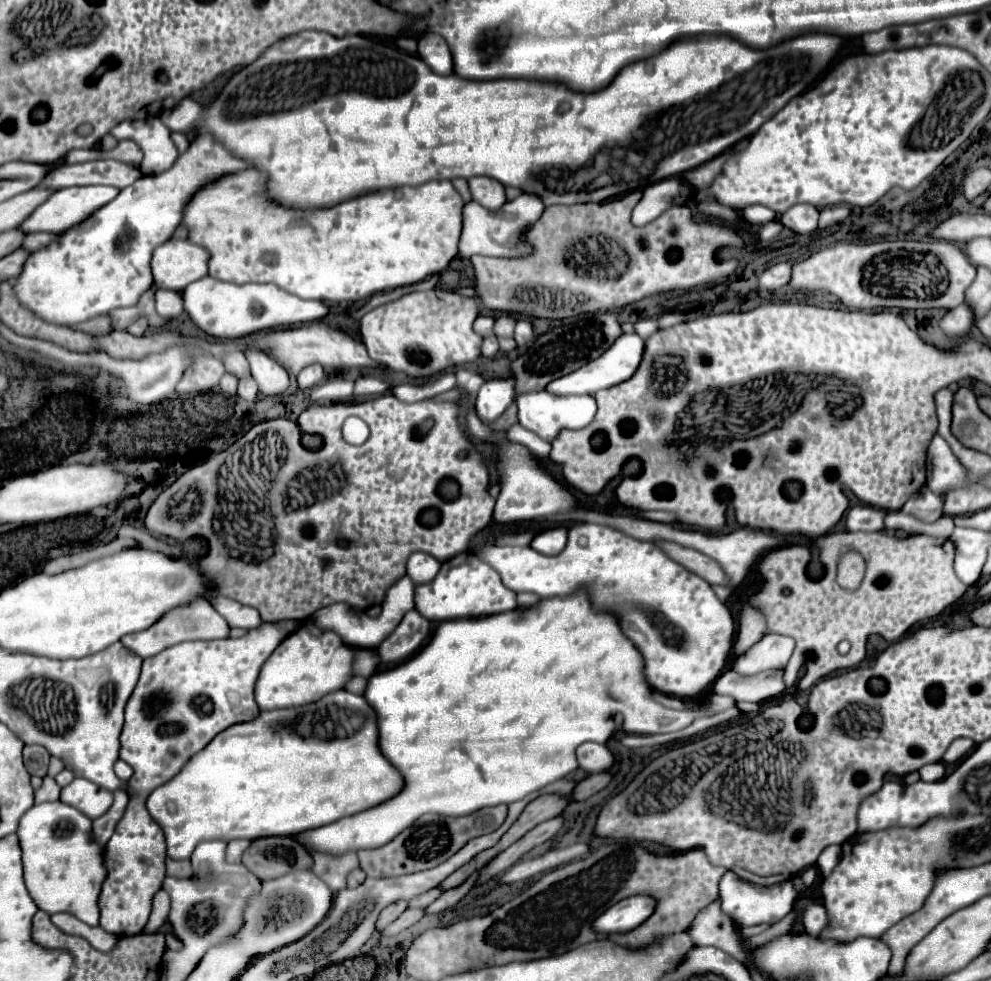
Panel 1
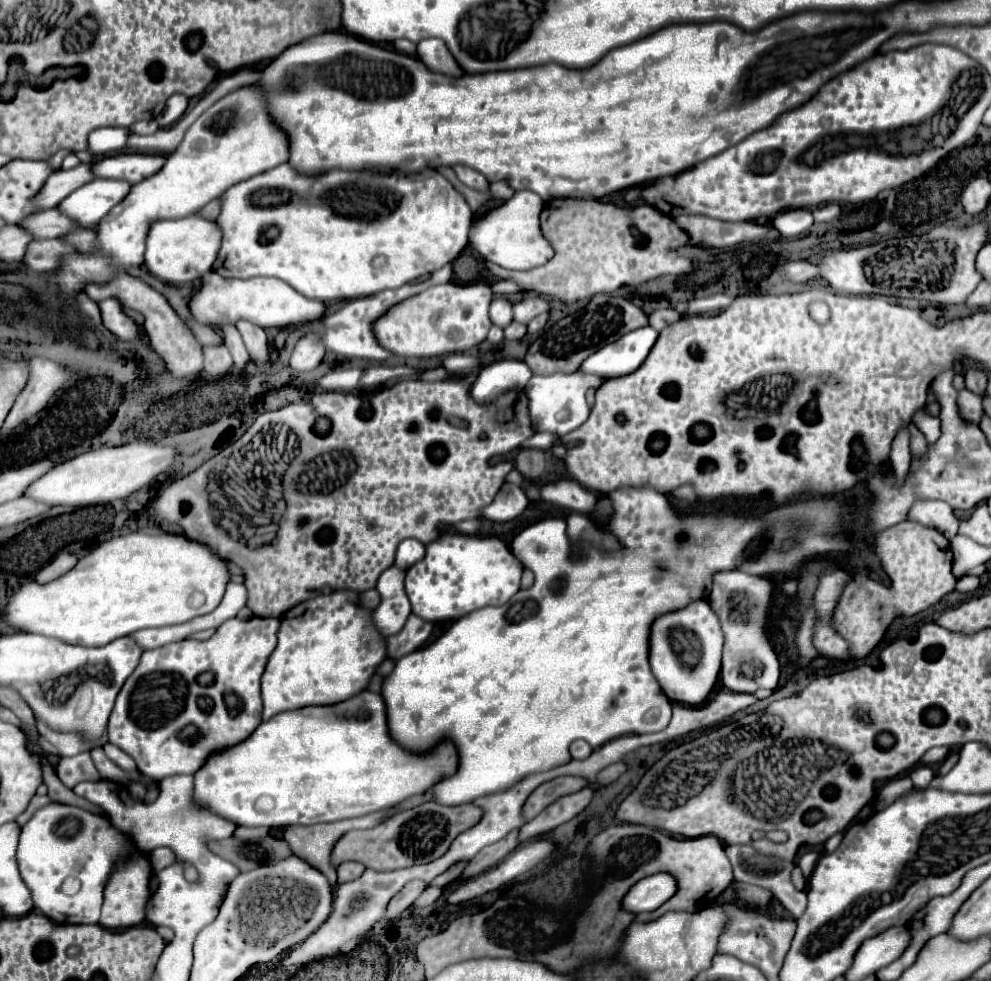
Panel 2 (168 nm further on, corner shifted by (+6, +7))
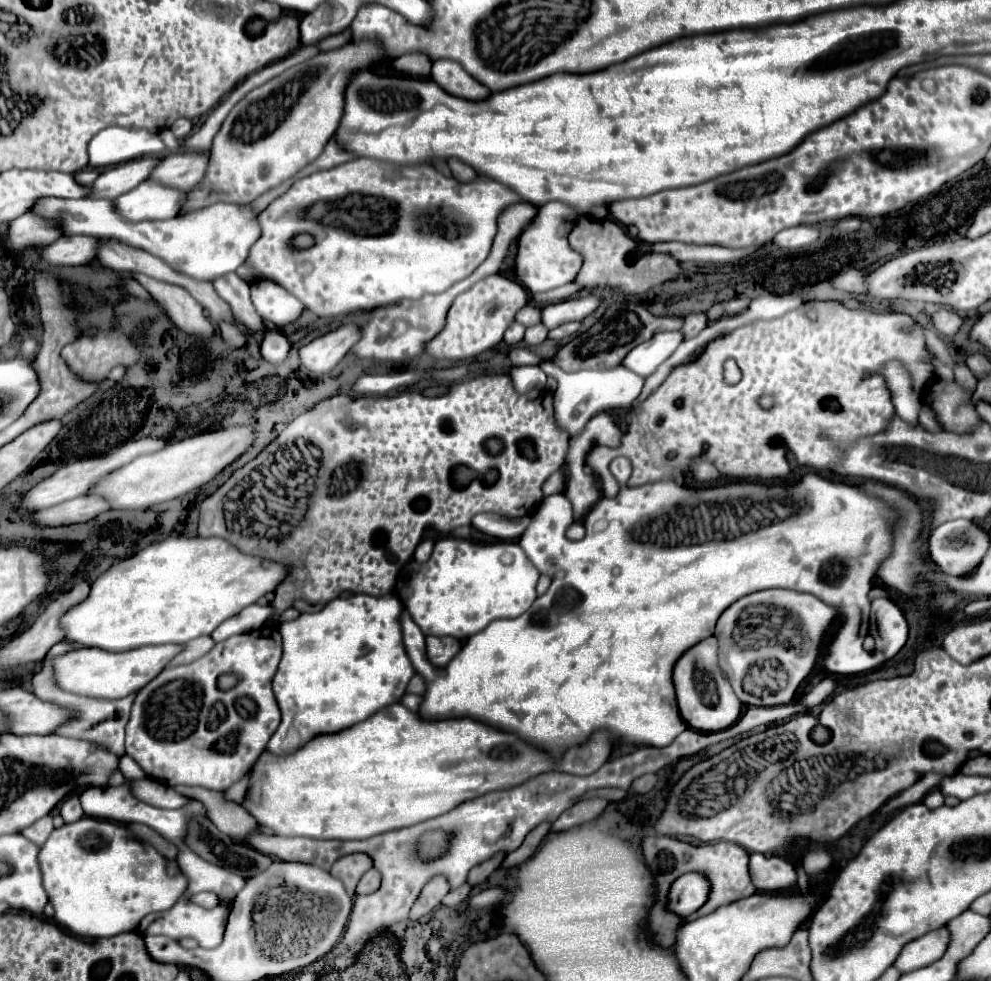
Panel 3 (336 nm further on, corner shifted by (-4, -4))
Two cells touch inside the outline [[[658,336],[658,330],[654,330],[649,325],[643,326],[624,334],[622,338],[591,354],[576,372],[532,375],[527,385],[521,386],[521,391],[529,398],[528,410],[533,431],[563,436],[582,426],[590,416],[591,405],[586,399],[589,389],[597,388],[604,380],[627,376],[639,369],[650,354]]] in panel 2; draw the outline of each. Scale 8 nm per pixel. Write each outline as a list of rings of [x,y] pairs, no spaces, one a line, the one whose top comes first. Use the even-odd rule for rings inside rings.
[[[649,325],[632,330],[591,354],[576,372],[604,380],[632,374],[647,359],[658,336],[659,331]]]
[[[580,372],[532,375],[527,385],[521,386],[521,391],[529,398],[528,410],[533,431],[563,436],[582,426],[590,416],[591,405],[588,404],[586,395],[590,388],[597,388],[603,381],[604,378]]]

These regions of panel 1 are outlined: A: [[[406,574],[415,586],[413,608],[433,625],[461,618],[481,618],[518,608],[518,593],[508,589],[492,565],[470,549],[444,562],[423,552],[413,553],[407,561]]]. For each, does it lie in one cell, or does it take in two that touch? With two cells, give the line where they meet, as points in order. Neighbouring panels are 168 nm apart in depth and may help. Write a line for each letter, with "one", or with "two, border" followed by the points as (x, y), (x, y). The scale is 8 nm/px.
A: two, border (442, 562), (436, 575), (431, 580), (415, 586)

